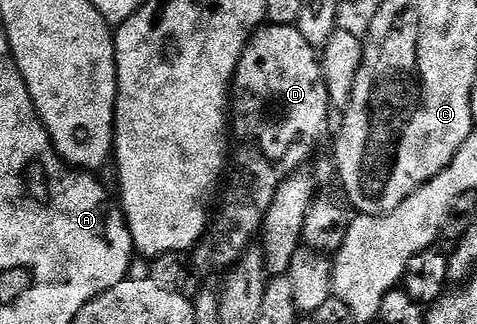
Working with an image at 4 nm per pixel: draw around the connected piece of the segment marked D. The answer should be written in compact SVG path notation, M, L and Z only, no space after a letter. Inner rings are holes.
M269 24L263 25L261 28L255 30L250 38L250 42L244 48L244 52L240 56L240 64L234 73L234 81L232 83L232 138L238 141L238 155L233 155L232 173L229 175L228 181L225 183L226 195L222 198L222 207L217 207L216 217L211 221L207 231L202 235L198 245L192 251L192 266L195 271L198 270L202 274L210 274L213 270L222 270L221 272L229 271L235 264L240 261L243 254L255 245L256 239L262 233L262 223L266 221L266 213L272 204L272 200L276 196L276 192L280 188L280 184L289 178L291 174L301 171L302 166L314 154L314 149L322 142L322 137L330 130L330 113L332 107L330 104L330 97L328 96L328 88L326 81L322 79L322 63L320 61L320 54L315 47L308 44L308 40L304 40L304 36L300 33L297 26L271 26Z

